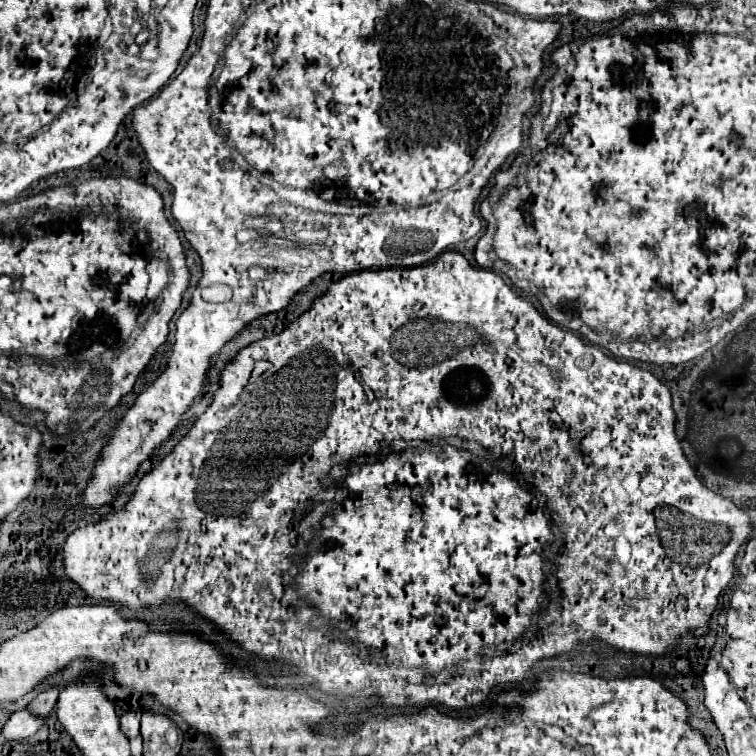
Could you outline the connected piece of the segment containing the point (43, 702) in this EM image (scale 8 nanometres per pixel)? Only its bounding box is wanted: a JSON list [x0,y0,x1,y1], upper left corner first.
[30,685,60,715]

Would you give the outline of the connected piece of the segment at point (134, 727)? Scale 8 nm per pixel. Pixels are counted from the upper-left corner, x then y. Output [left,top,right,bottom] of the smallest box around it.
[120,709,140,739]

